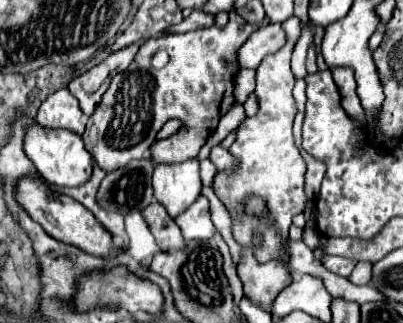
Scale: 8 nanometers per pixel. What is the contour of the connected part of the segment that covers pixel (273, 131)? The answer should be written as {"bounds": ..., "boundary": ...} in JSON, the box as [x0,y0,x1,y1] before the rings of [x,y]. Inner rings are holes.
{"bounds":[214,16,308,266],"boundary":[[[298,16],[284,20],[282,28],[286,32],[286,44],[278,52],[266,56],[256,70],[258,112],[240,124],[238,138],[230,146],[230,154],[238,164],[236,168],[216,172],[214,194],[226,206],[232,218],[232,236],[242,248],[250,248],[258,262],[280,260],[288,266],[288,228],[292,224],[292,216],[304,210],[308,198],[304,194],[306,164],[294,146],[292,136],[292,122],[298,110],[292,96],[294,74],[290,68],[290,56],[300,38]],[[252,196],[258,196],[266,202],[266,214],[250,214],[246,210],[246,202]],[[254,234],[260,234],[260,244],[254,244]]]}

